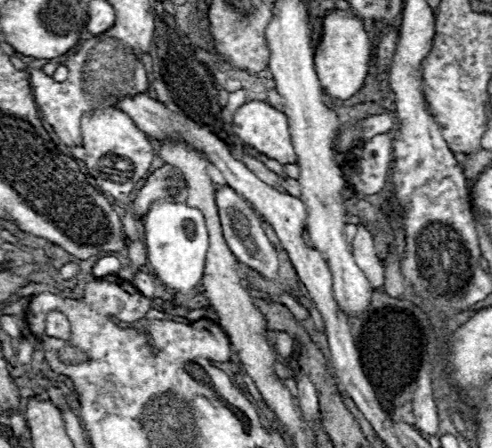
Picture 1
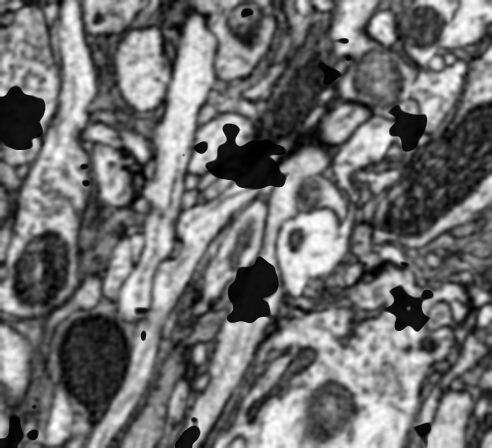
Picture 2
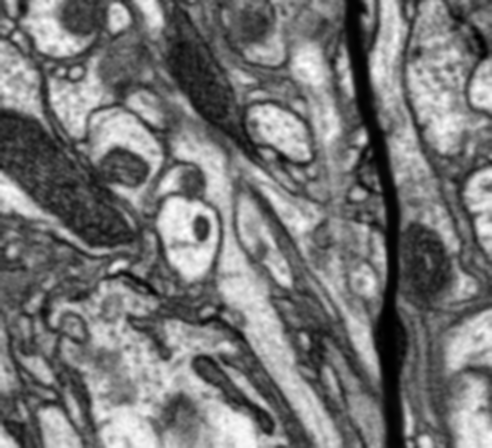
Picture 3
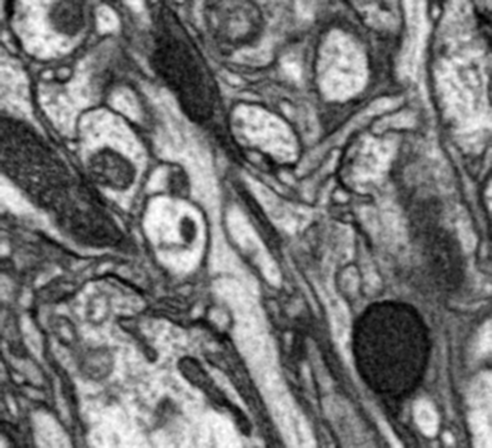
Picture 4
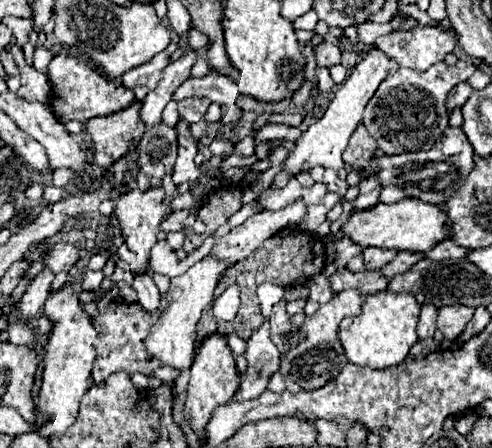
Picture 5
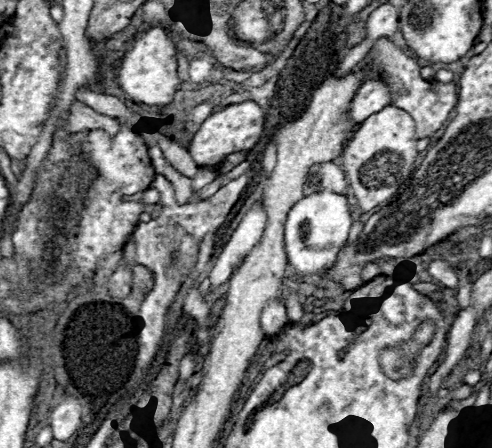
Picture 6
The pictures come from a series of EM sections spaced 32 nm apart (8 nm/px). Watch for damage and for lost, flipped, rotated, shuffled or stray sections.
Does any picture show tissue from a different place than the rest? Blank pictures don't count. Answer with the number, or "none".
5

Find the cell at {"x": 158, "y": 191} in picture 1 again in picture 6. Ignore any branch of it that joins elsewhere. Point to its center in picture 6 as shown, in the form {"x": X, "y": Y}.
{"x": 325, "y": 175}

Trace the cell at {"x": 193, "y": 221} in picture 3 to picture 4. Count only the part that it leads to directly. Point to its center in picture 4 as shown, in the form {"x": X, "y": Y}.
{"x": 176, "y": 231}

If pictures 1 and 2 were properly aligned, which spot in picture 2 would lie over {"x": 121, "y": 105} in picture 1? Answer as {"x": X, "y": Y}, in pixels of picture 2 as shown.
{"x": 363, "y": 116}

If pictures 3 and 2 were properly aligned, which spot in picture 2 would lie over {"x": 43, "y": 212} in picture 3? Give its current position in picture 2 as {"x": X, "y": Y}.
{"x": 463, "y": 202}

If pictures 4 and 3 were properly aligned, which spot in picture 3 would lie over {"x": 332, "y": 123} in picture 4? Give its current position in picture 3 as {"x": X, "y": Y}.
{"x": 352, "y": 122}

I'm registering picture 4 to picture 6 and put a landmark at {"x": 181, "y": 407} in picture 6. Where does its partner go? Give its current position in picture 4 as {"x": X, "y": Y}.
{"x": 310, "y": 407}

